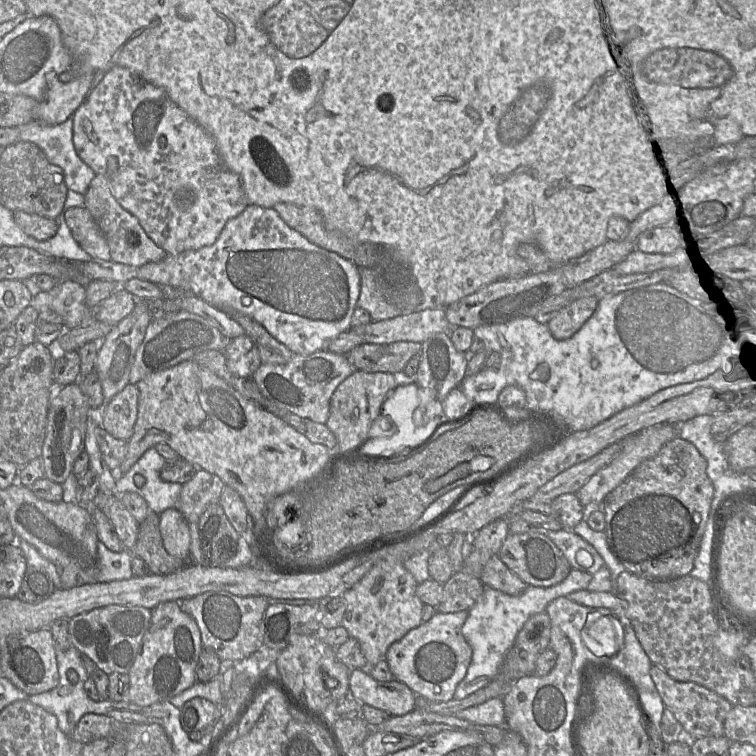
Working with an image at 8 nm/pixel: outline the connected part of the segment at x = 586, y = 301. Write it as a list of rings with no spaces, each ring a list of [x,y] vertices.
[[[584,297],[573,301],[560,310],[547,326],[557,340],[566,340],[577,333],[593,315],[599,300],[596,297]]]

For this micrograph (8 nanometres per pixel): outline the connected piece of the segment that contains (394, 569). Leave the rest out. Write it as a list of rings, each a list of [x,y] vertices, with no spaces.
[[[379,563],[343,594],[346,611],[341,626],[359,642],[368,667],[385,660],[387,650],[394,642],[423,623],[423,603],[416,595],[417,586],[417,581],[403,564]]]

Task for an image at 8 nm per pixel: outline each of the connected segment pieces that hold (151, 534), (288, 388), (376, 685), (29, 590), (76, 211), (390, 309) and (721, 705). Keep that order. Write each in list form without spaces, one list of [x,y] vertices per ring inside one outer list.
[[[152,511],[139,524],[137,541],[131,553],[141,558],[156,575],[168,575],[190,564],[189,560],[171,556],[166,551],[159,529],[159,515]]]
[[[323,350],[307,356],[294,354],[284,365],[262,363],[252,379],[262,394],[279,408],[316,423],[326,424],[333,392],[355,371],[356,368],[349,363],[345,355]]]
[[[351,669],[349,689],[361,703],[384,710],[390,716],[405,715],[415,707],[415,693],[398,680],[377,681],[366,669]]]
[[[27,565],[16,598],[25,603],[39,603],[49,598],[56,590],[45,570]]]
[[[85,207],[69,208],[64,213],[64,219],[73,238],[93,260],[110,260],[110,251],[106,239]]]
[[[367,267],[357,268],[360,278],[357,307],[368,311],[372,322],[388,320],[402,315],[399,309],[386,301],[380,291],[377,270]]]
[[[652,664],[650,675],[664,705],[693,739],[723,737],[724,723],[733,705],[717,693],[693,682],[680,682],[670,677],[661,667]]]

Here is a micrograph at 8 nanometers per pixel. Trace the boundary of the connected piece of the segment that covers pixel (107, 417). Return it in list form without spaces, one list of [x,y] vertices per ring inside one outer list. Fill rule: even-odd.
[[[135,384],[125,386],[101,409],[101,427],[114,438],[128,441],[137,420],[138,397]]]

